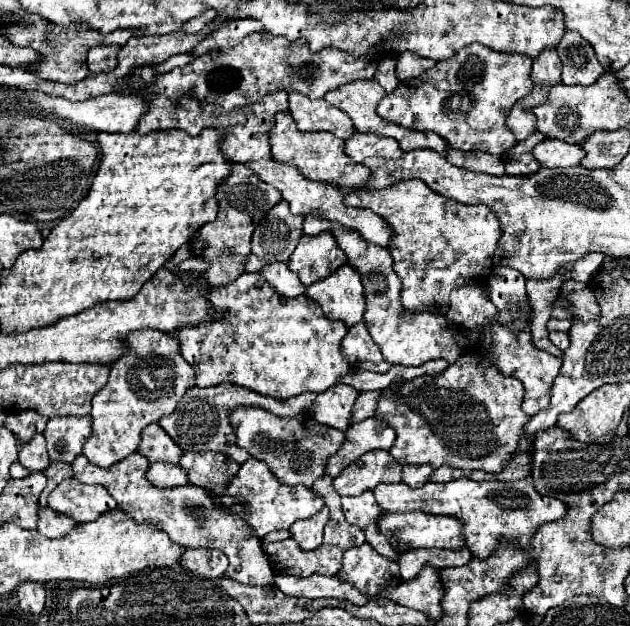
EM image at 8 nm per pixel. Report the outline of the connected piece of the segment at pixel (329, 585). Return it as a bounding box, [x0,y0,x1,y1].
[275,576,367,604]

